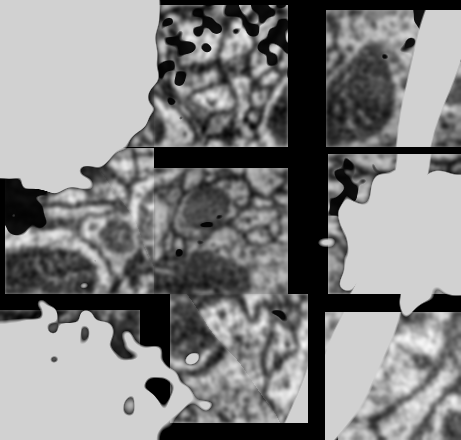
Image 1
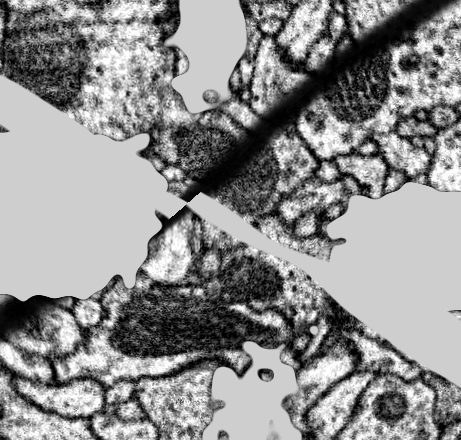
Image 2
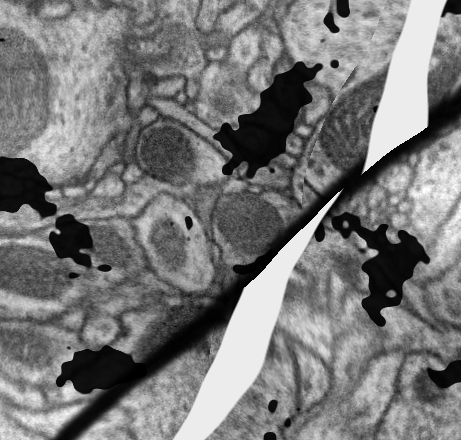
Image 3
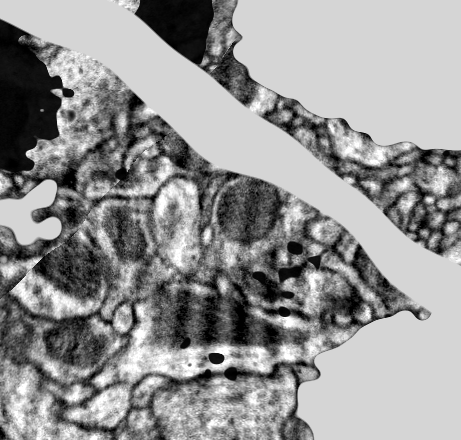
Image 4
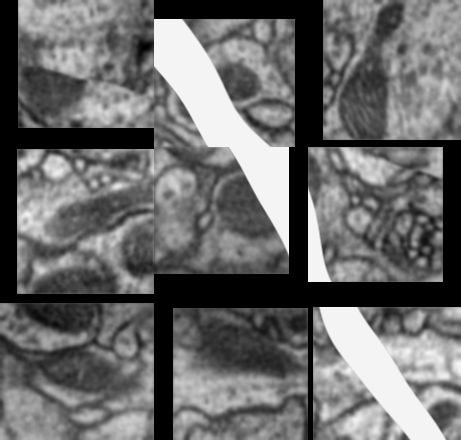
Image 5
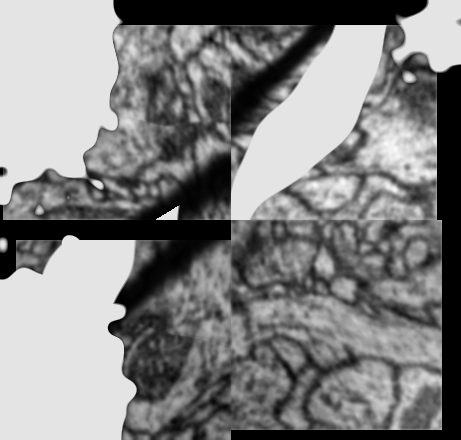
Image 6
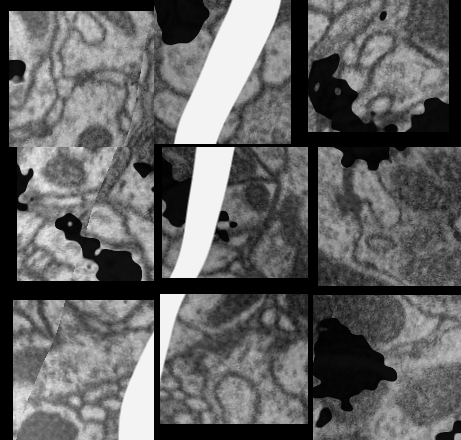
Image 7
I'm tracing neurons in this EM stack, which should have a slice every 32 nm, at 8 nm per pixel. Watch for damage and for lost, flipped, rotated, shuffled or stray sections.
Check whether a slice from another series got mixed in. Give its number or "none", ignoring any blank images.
7

